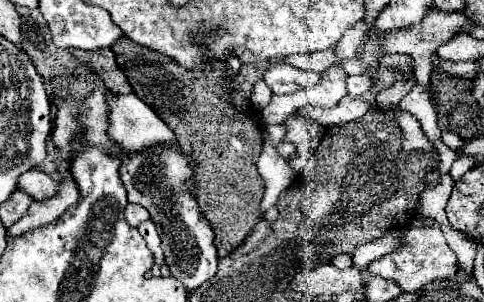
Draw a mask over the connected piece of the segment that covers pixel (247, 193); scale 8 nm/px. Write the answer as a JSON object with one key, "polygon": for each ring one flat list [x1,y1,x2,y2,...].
{"polygon":[[125,37,117,39,111,45,111,51,135,95,139,95,167,127,175,131,177,141,185,151,197,155,197,199,201,199,201,211,205,211,205,217,215,231,219,257,229,255,229,251,237,249,261,221,259,203,265,191,263,179,257,173,257,159,263,143,261,123,249,117,255,111,245,99,251,95,255,81,271,67,269,61,241,65,239,75,225,87,227,65,223,63,211,63,205,71,185,71,183,67,177,67,173,59]]}

